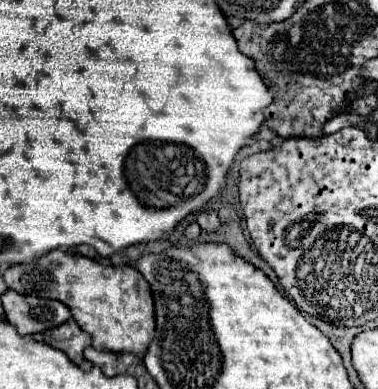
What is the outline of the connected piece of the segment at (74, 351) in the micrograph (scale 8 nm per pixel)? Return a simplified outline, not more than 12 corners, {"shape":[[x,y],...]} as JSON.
{"shape":[[75,319],[33,335],[69,355],[83,371],[93,363],[83,357],[91,345]]}

